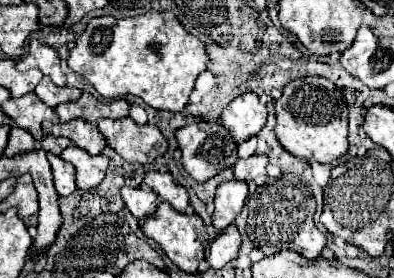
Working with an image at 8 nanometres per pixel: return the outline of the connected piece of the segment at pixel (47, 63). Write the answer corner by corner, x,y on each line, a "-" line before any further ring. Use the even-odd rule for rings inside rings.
31,40
29,52
17,60
17,70
25,72
29,68
39,68
57,86
65,86
65,74
61,72
61,58
57,50
41,40

